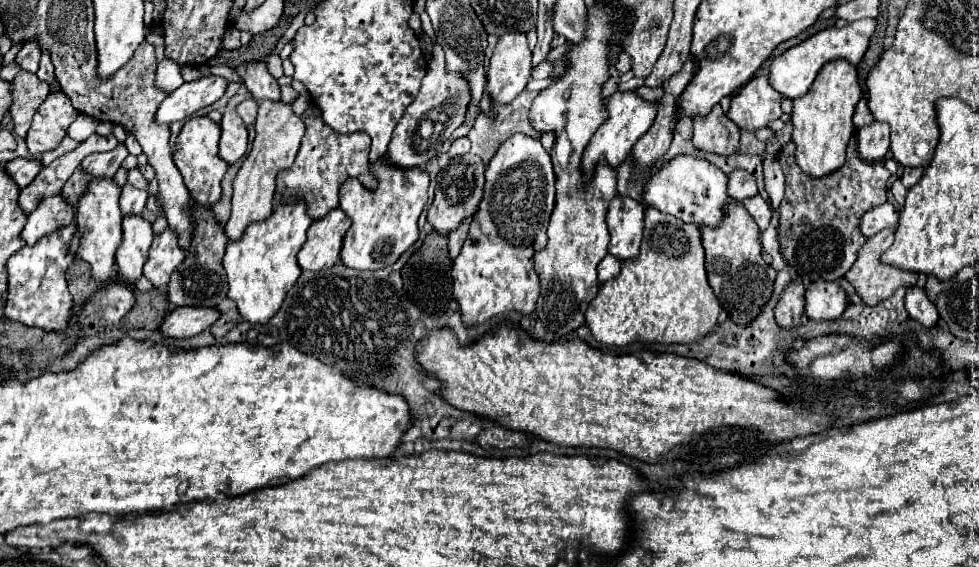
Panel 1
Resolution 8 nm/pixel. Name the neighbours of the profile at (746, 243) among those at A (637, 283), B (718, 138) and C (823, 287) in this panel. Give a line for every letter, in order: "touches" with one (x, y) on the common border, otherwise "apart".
A: touches (705, 268)
B: apart
C: apart

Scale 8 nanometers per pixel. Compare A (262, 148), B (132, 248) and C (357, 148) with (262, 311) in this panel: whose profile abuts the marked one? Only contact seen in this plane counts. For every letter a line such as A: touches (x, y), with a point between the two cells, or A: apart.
A: touches (253, 221)
B: apart
C: touches (300, 201)

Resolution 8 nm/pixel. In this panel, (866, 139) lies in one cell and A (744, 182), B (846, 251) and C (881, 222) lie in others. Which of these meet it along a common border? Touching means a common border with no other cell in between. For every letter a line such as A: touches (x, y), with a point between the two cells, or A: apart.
A: apart
B: touches (860, 155)
C: apart

